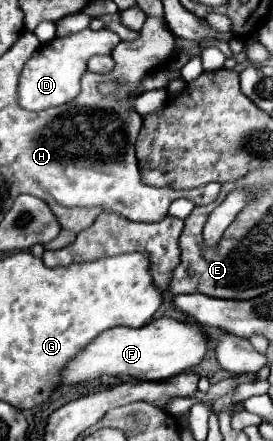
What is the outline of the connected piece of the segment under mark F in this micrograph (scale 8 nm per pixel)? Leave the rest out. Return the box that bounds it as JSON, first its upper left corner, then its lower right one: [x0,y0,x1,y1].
[58,318,206,386]

